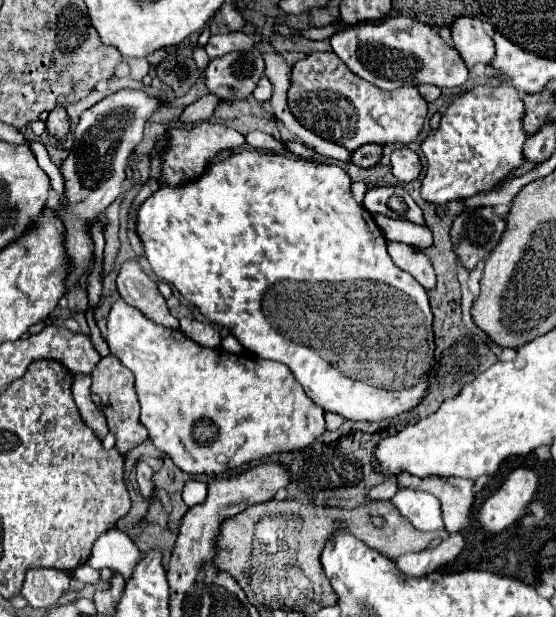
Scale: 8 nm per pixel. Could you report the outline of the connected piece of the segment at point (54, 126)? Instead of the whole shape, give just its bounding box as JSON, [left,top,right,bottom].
[47,106,69,140]

